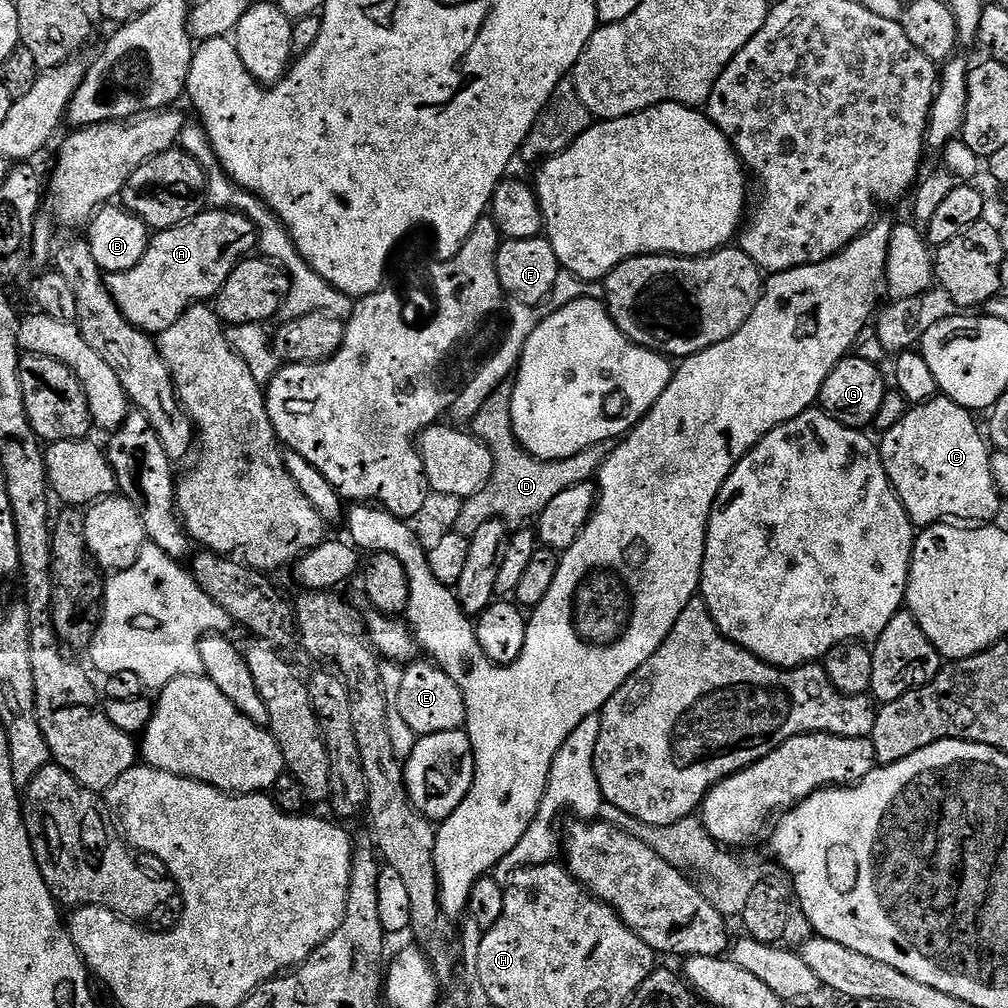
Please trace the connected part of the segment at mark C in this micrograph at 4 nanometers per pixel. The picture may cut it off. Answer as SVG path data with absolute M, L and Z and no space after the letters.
M940 394L934 400L909 407L902 422L879 437L878 447L886 474L917 529L941 522L992 522L1000 512L1002 498L994 486L994 478L990 478L990 444L972 416L975 415L969 409Z

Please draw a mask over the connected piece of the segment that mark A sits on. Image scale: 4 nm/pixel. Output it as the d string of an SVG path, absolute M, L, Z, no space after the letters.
M205 210L185 224L168 228L165 232L156 232L148 241L148 249L146 254L142 254L142 262L138 262L134 270L107 273L104 285L126 322L146 333L159 334L170 330L170 326L174 326L180 315L193 304L208 302L217 296L222 286L226 286L226 278L230 278L230 274L234 274L239 264L249 259L257 248L256 227L244 213Z

